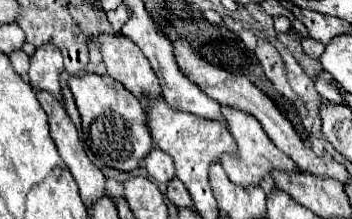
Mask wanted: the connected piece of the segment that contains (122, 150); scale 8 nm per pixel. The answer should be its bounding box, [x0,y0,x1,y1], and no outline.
[68,73,154,173]

